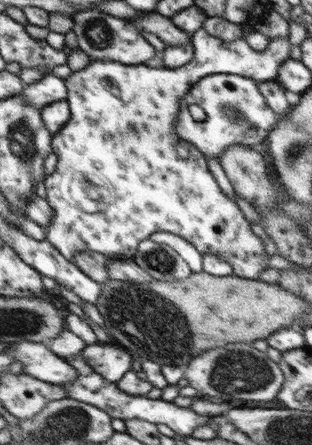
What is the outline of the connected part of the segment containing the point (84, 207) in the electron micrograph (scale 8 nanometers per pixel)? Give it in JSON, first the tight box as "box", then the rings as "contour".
{"box":[44,28,291,279],"contour":[[[199,28],[198,31],[191,35],[194,45],[194,56],[189,63],[169,69],[168,67],[154,67],[153,65],[139,64],[127,65],[124,63],[109,62],[109,61],[92,61],[85,69],[72,72],[66,78],[65,85],[68,89],[67,103],[70,107],[71,117],[68,122],[52,136],[52,151],[57,155],[58,162],[56,169],[50,175],[44,178],[47,198],[49,205],[54,211],[54,217],[47,227],[46,241],[60,252],[67,260],[72,260],[77,254],[83,251],[93,251],[106,255],[110,260],[131,260],[136,254],[139,243],[148,239],[151,235],[157,232],[169,232],[179,237],[183,237],[187,242],[191,243],[201,255],[217,254],[219,259],[223,259],[225,263],[229,263],[233,267],[233,275],[243,279],[255,279],[259,277],[259,273],[263,269],[269,269],[269,261],[266,257],[262,241],[258,236],[255,236],[251,231],[251,223],[243,216],[237,204],[229,199],[223,191],[220,190],[219,184],[216,182],[214,175],[209,171],[206,157],[188,141],[185,141],[176,134],[174,130],[175,120],[180,112],[180,103],[182,97],[190,91],[190,89],[201,78],[213,74],[235,74],[255,80],[256,82],[264,82],[267,80],[276,80],[280,65],[289,58],[291,51],[291,43],[289,36],[287,38],[271,38],[269,46],[265,51],[255,51],[253,48],[246,45],[246,41],[241,38],[236,41],[219,41],[215,37],[211,37],[206,33],[205,28]]]}

